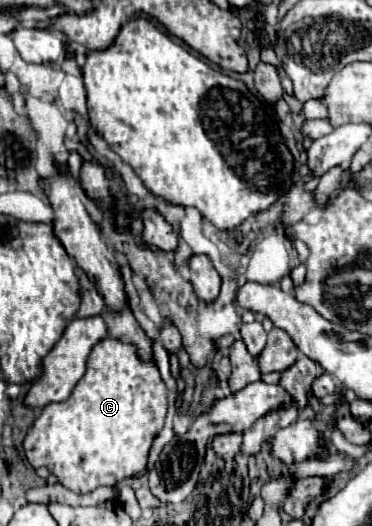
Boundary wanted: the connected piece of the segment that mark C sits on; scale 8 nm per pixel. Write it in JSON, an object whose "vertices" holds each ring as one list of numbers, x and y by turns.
{"vertices":[[104,337,92,347,86,361,86,373,74,387,72,395,62,403,46,405,40,417,34,421,32,431,24,439,26,459,34,469,48,467,50,473,56,475,64,487,68,487,70,491,78,491,80,495,104,485,112,487,116,481,144,471,150,443,156,433,164,429,166,413,168,387,162,381,154,359,144,361,132,343]]}

